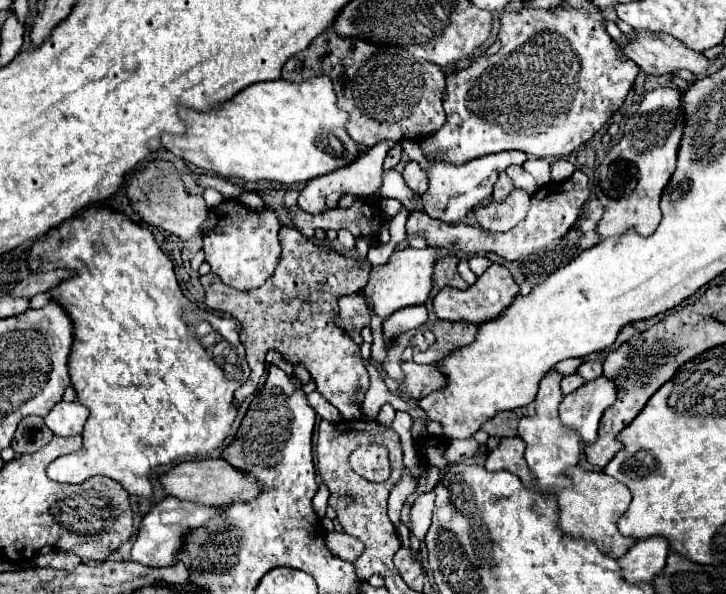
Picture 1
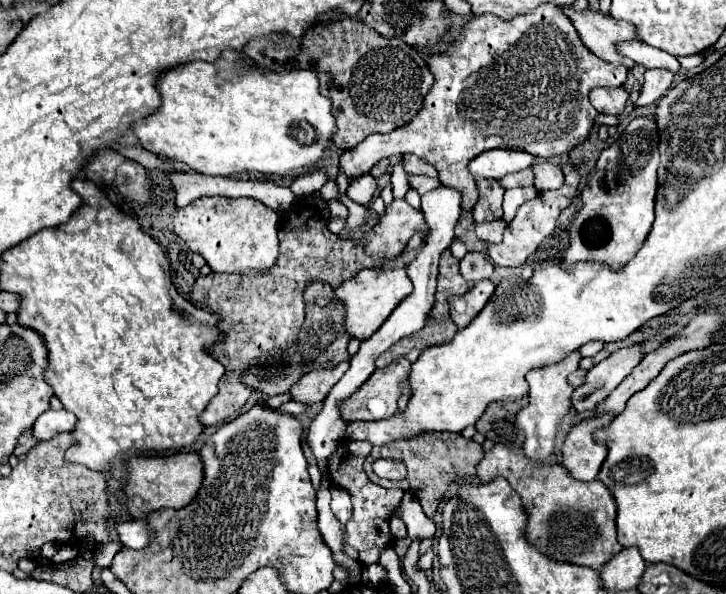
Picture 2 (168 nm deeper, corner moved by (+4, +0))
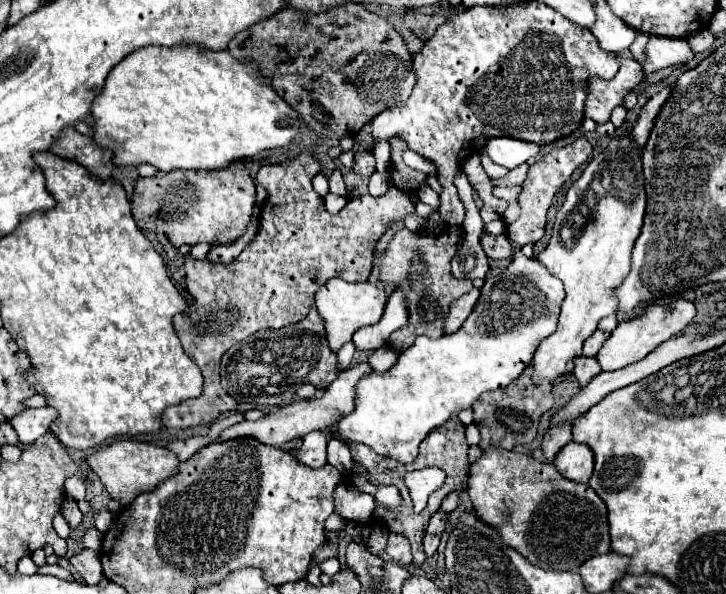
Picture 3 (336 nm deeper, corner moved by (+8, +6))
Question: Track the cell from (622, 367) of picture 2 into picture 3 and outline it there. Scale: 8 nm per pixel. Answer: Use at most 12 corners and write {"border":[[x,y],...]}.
{"border":[[646,306],[612,330],[598,352],[602,370],[640,362],[678,336],[696,316],[676,308]]}

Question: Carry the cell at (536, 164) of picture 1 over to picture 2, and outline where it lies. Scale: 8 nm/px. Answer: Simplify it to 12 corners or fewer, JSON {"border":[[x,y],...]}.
{"border":[[532,168],[500,178],[504,188],[532,186]]}

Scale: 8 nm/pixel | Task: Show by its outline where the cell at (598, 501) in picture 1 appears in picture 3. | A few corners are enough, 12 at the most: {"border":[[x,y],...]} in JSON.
{"border":[[492,448],[470,466],[480,522],[544,570],[610,552],[600,496]]}

